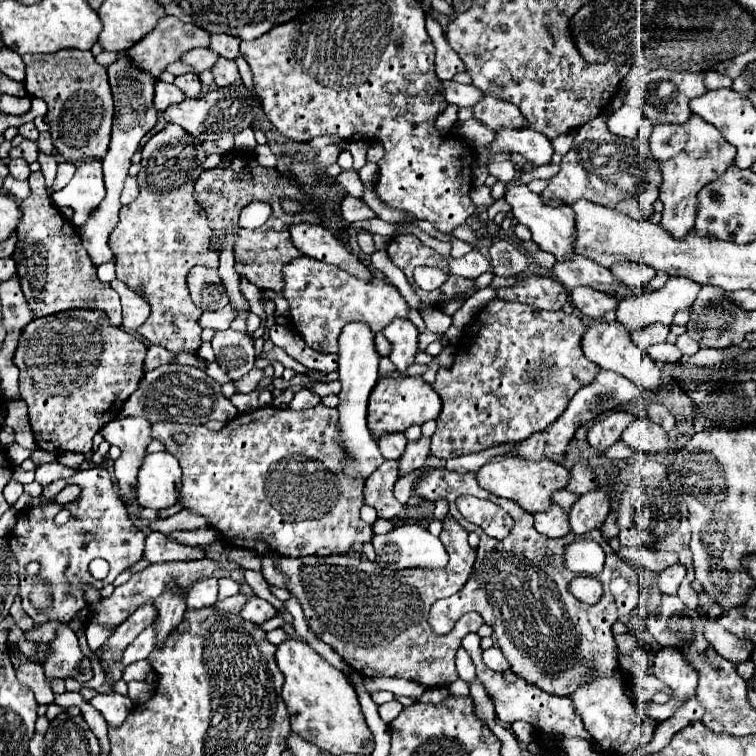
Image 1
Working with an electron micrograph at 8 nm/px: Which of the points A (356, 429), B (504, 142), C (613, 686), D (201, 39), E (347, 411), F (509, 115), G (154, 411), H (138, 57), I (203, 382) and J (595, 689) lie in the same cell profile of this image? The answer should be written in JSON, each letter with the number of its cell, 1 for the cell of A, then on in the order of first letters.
{"A":1,"B":2,"C":3,"D":4,"E":1,"F":5,"G":6,"H":4,"I":6,"J":3}

